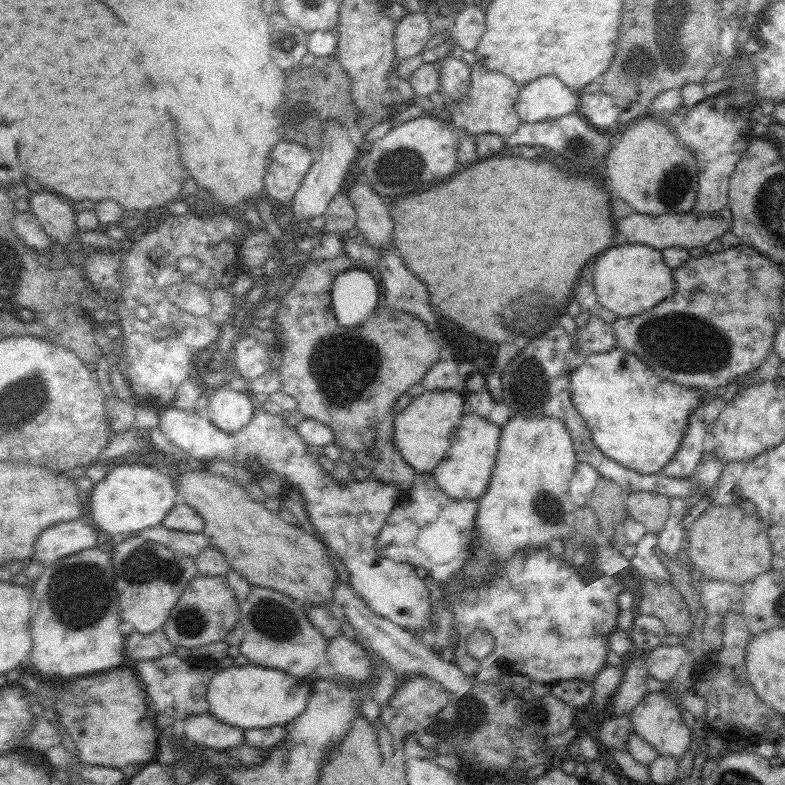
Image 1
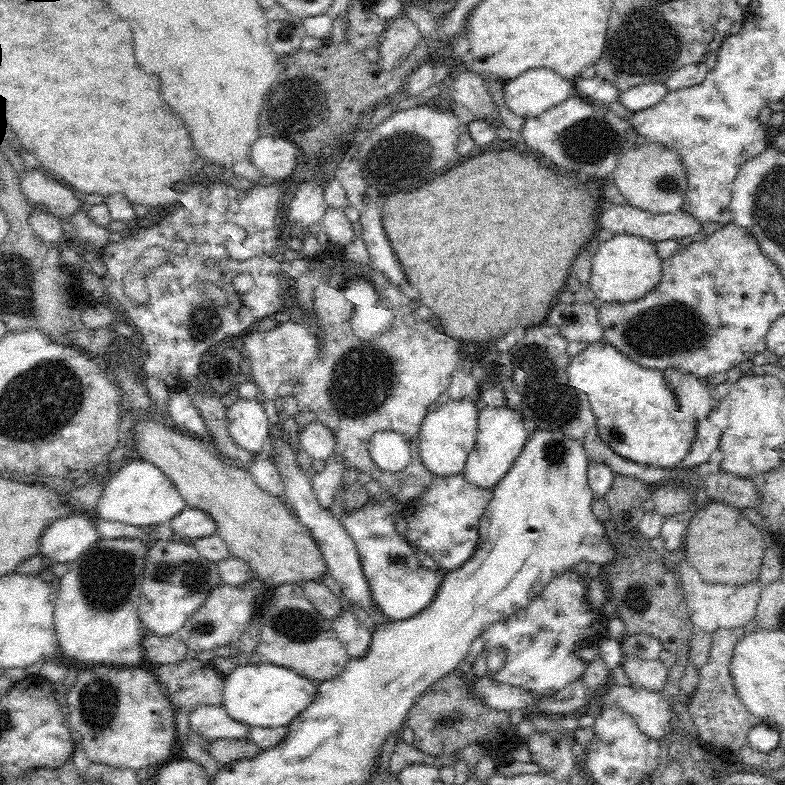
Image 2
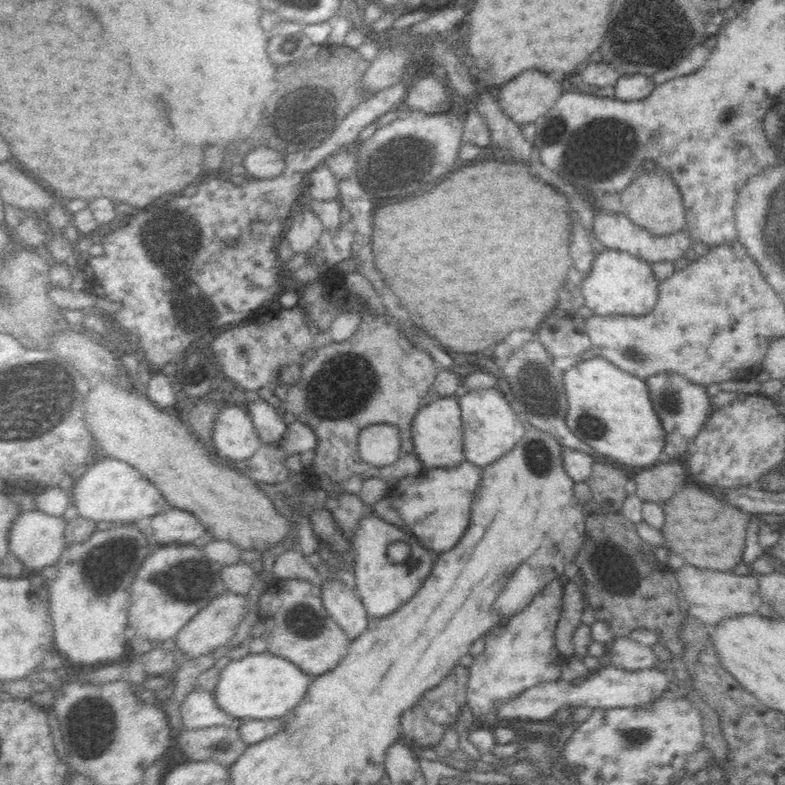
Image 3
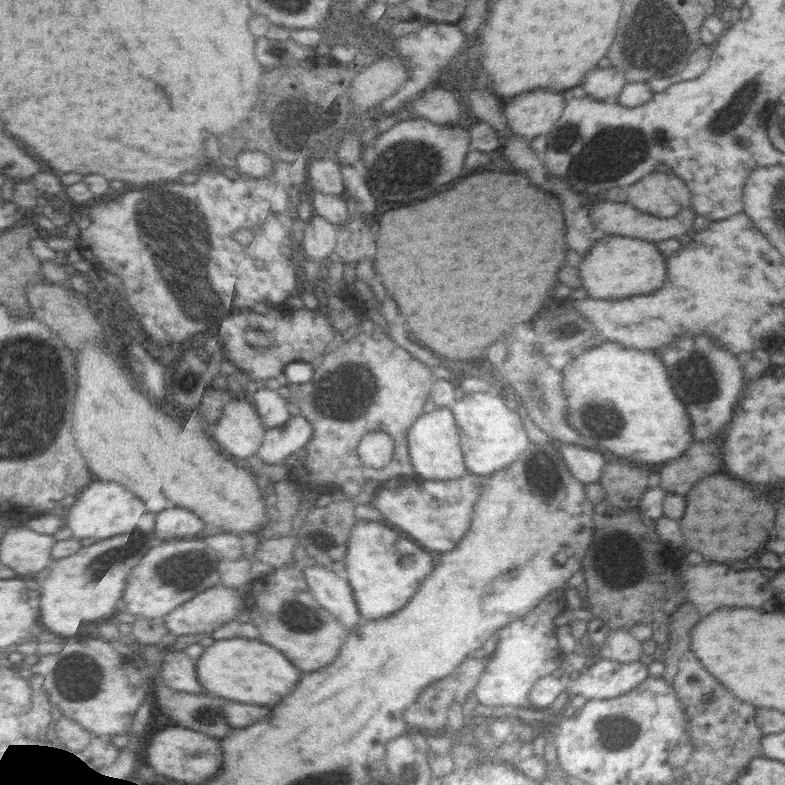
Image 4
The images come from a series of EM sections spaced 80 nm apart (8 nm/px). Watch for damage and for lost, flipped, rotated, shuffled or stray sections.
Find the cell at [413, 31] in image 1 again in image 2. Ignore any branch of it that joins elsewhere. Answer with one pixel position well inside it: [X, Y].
[401, 38]

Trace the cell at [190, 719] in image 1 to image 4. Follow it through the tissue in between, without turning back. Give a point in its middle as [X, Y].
[179, 674]

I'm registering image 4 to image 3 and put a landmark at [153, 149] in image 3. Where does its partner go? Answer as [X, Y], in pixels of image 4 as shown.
[153, 139]

